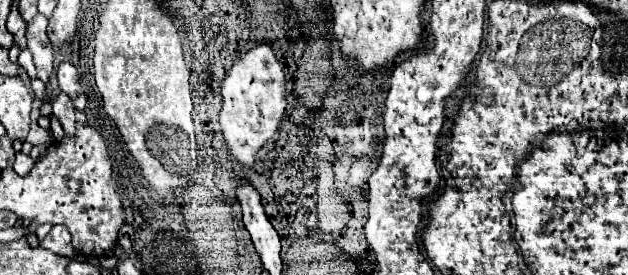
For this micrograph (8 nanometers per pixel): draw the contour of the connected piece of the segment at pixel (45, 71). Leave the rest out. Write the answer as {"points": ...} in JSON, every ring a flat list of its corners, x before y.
{"points":[[35,16,33,22,27,26,27,46,33,54,33,62,37,66,37,78,43,82,49,82,51,74,55,72,53,68,53,48,47,38,47,18,45,16]]}

